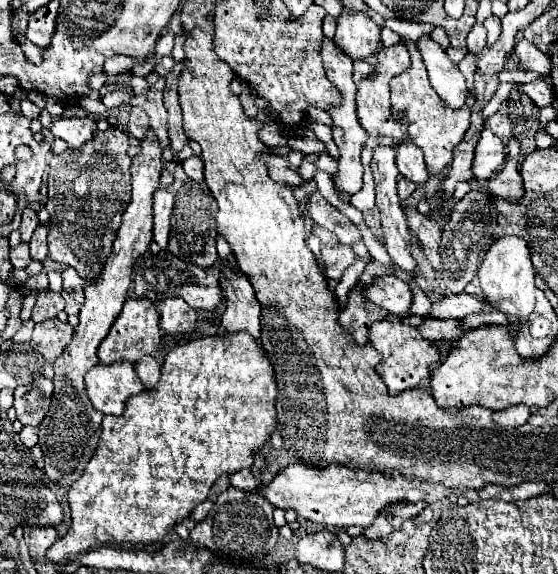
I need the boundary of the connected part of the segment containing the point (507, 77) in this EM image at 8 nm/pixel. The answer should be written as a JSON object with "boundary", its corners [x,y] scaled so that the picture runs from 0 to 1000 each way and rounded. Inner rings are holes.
{"boundary":[[[919,122],[919,124],[900,124],[894,131],[896,143],[935,143],[935,145],[950,145],[962,136],[968,136],[970,131],[961,125],[952,124],[934,124],[934,122]]]}

